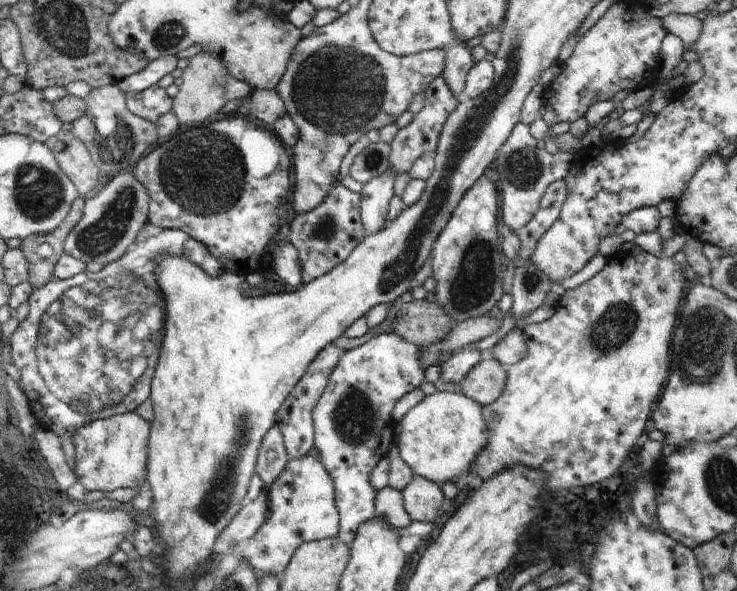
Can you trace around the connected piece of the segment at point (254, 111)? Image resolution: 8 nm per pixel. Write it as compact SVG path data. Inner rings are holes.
M254 89L248 99L246 106L250 114L268 126L287 114L285 104L275 90Z

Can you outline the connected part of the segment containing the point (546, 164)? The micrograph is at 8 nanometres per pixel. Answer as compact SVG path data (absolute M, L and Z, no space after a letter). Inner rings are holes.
M519 122L514 126L508 140L494 154L489 167L496 173L494 188L502 196L502 220L510 230L517 232L534 218L546 188L558 180L566 179L573 159L573 154L567 151L549 154L545 149L537 148L537 141L531 136L528 124Z

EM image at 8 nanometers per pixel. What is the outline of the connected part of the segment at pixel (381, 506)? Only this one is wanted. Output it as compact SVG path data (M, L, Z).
M391 487L382 488L374 500L374 518L386 522L392 528L406 528L413 521L404 510L400 491Z

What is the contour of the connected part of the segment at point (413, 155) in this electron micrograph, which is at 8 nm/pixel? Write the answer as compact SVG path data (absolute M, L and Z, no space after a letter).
M442 76L430 82L424 92L424 108L418 114L414 114L412 122L402 130L398 130L394 140L392 140L390 165L394 174L408 173L416 158L420 158L422 154L435 153L442 128L458 104L456 96L452 94L452 90L448 88L448 84Z

